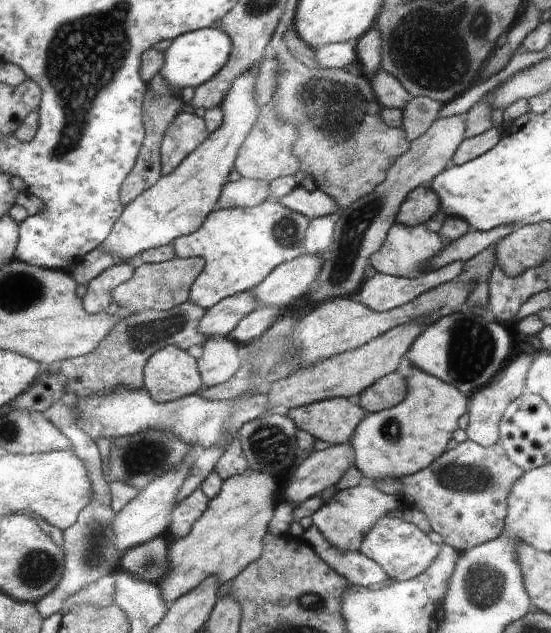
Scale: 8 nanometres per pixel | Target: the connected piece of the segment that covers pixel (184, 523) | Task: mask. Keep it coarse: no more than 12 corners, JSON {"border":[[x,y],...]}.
{"border":[[200,488],[173,510],[176,538],[190,534],[210,499]]}

